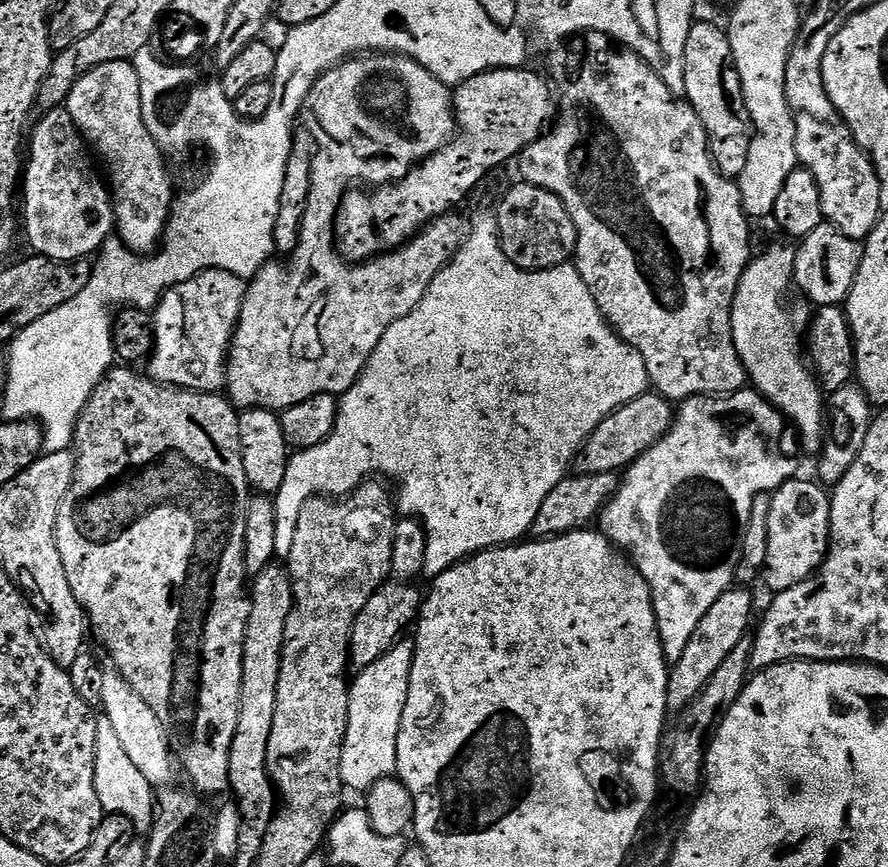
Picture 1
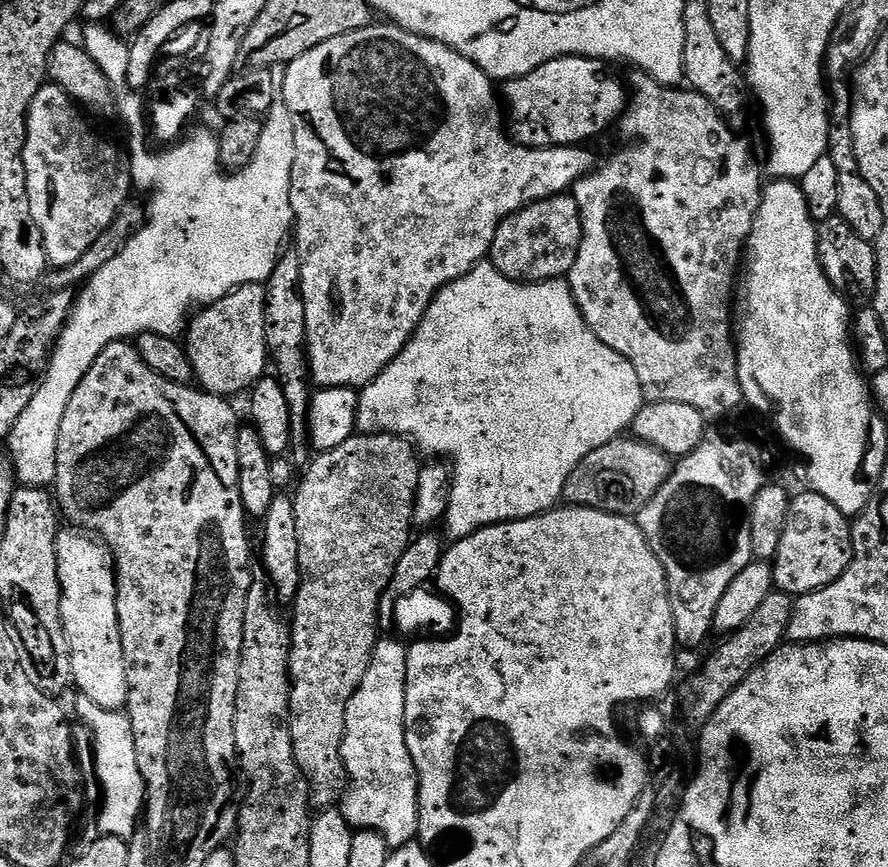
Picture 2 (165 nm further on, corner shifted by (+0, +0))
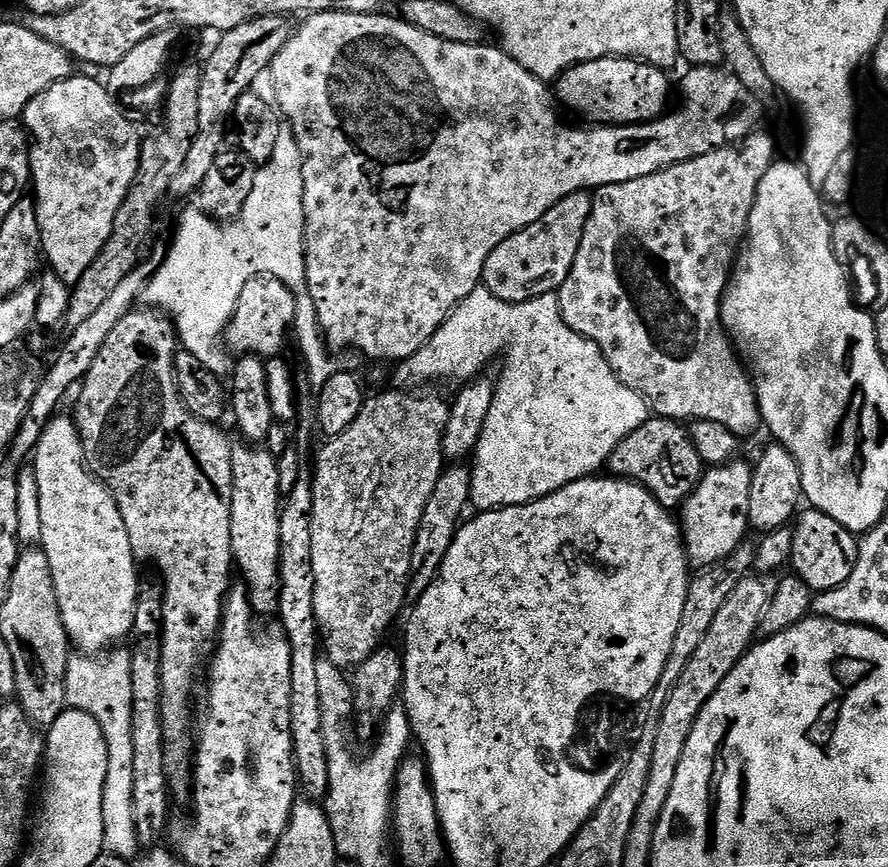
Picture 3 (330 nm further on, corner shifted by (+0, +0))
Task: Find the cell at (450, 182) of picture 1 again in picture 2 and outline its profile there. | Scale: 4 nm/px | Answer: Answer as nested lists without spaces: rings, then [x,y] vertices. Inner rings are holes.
[[[563,56],[538,66],[538,70],[530,74],[520,74],[507,81],[502,88],[502,100],[506,105],[507,119],[511,121],[512,139],[528,148],[567,148],[583,145],[588,142],[584,140],[602,135],[611,124],[613,127],[624,115],[630,96],[625,81],[623,84],[608,68],[611,67],[605,61],[591,60],[589,56]]]

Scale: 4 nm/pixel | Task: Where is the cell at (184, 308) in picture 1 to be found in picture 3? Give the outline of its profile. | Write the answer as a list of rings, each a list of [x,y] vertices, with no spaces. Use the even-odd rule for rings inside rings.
[[[256,276],[246,282],[240,295],[240,305],[228,323],[227,347],[240,356],[279,357],[288,336],[290,340],[294,322],[295,298],[290,289],[276,276]]]

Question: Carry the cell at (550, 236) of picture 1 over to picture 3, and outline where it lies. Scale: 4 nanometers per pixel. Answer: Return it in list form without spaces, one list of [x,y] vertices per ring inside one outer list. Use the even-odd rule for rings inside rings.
[[[588,190],[570,194],[562,198],[558,206],[550,206],[550,210],[546,210],[538,222],[518,230],[518,234],[510,234],[510,238],[497,246],[486,262],[483,283],[487,288],[502,298],[502,302],[511,304],[559,293],[570,278],[580,253],[592,198],[593,193]]]

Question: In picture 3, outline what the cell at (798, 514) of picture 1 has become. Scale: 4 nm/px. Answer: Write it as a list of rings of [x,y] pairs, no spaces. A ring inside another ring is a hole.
[[[809,507],[799,513],[794,531],[794,554],[790,561],[790,568],[794,575],[802,578],[802,582],[806,582],[806,586],[812,588],[813,593],[834,590],[842,586],[842,582],[846,582],[850,574],[854,574],[860,545],[854,533],[846,530],[842,522],[834,522],[830,514],[822,514],[817,508]]]

